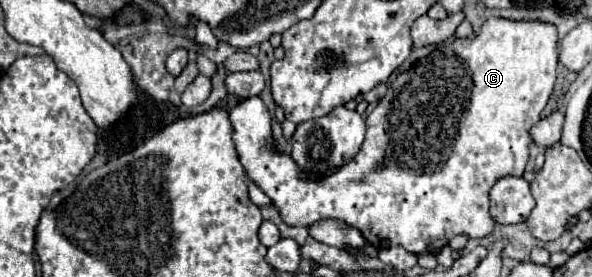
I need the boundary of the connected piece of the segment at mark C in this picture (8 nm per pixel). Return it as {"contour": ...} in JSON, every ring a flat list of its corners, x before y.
{"contour":[[489,18,479,36,445,42,399,74,385,98,367,116,367,134,357,156,327,176,305,176,289,154,275,148,271,116,259,96,233,106,229,118,233,124,233,142,247,178,271,198,273,208,277,208,285,224,307,228,321,220,337,220,349,228,357,228,375,248,403,246,417,256,437,254,457,234,481,238,493,230,489,190,503,176,523,176,529,160,529,132,541,120,541,112,555,86,555,76,555,26]]}

